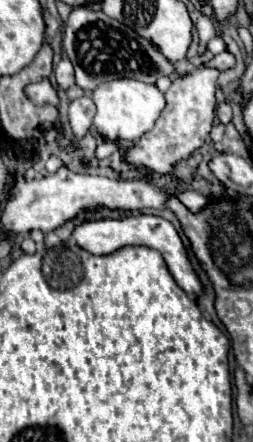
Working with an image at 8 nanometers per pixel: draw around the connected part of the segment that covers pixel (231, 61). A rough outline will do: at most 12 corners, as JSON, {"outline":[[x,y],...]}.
{"outline":[[216,54],[212,60],[204,62],[208,68],[220,72],[230,70],[236,64],[234,54]]}

